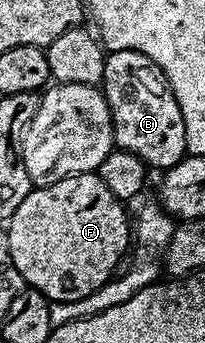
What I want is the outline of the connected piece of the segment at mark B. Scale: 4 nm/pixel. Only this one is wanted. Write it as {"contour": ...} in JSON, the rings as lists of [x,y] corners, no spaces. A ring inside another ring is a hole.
{"contour":[[[131,49],[107,52],[100,88],[112,115],[117,148],[132,151],[132,155],[146,162],[151,170],[157,171],[171,169],[187,156],[184,115],[180,115],[180,103],[176,103],[176,95],[172,95],[172,87],[164,71],[160,71],[160,67],[156,67],[148,55],[140,55],[140,51]]]}

